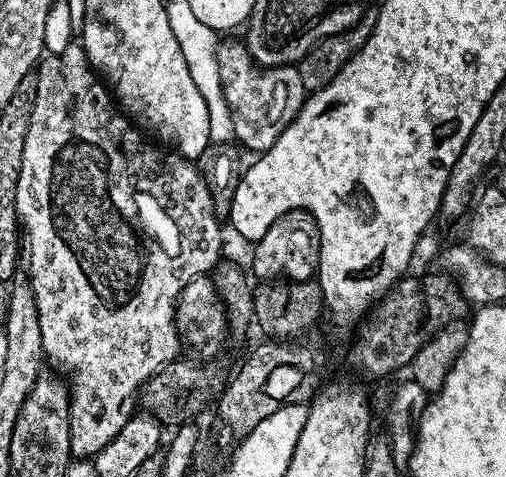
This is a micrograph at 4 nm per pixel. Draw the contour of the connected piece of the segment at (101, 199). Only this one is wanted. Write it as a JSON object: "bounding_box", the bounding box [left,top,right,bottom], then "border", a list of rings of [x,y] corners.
{"bounding_box":[16,44,224,460],"border":[[[73,44],[60,54],[48,54],[39,63],[34,74],[32,115],[28,121],[26,144],[22,148],[22,168],[18,172],[16,216],[20,219],[22,234],[26,239],[26,277],[32,285],[34,300],[38,304],[38,328],[42,328],[44,356],[49,363],[52,361],[68,373],[68,439],[71,457],[76,460],[95,459],[96,454],[102,452],[102,448],[106,448],[106,444],[110,444],[110,440],[114,440],[114,436],[118,436],[118,432],[122,432],[122,428],[128,423],[128,401],[131,398],[133,401],[163,366],[177,361],[179,354],[176,353],[182,350],[176,331],[176,303],[180,301],[180,293],[199,274],[216,270],[222,258],[220,249],[224,246],[224,238],[220,235],[222,222],[216,217],[208,185],[204,183],[199,169],[189,159],[181,158],[175,152],[169,152],[159,145],[151,146],[139,134],[141,131],[131,124],[133,125],[118,109],[109,87],[98,77],[83,45]]]}

